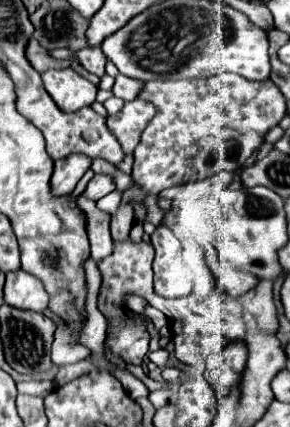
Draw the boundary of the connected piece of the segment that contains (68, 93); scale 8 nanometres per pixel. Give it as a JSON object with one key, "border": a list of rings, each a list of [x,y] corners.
{"border":[[[51,68],[45,70],[41,78],[45,90],[63,112],[77,112],[83,106],[91,106],[95,102],[97,88],[87,78],[77,74],[73,68]]]}

